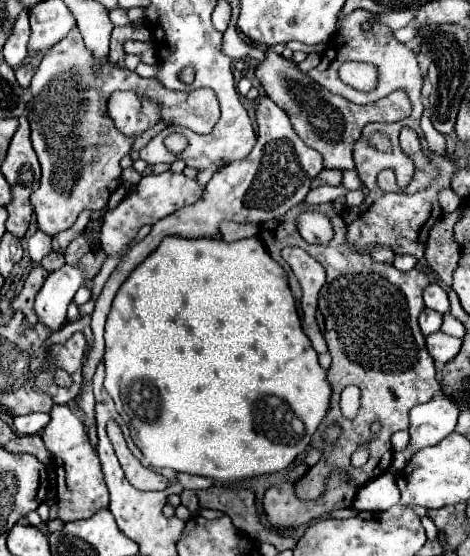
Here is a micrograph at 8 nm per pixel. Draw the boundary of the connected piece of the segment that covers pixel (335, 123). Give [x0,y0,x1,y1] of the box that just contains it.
[255,51,411,171]

